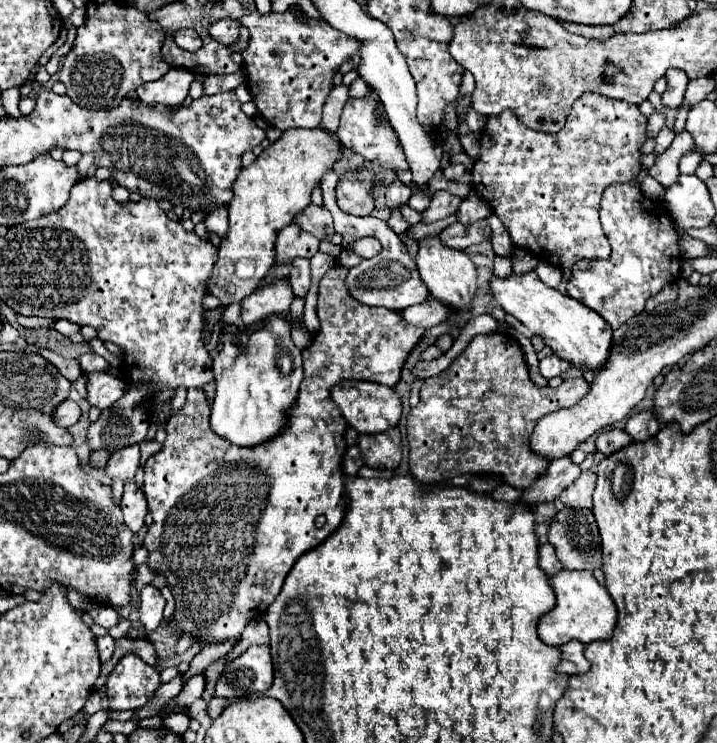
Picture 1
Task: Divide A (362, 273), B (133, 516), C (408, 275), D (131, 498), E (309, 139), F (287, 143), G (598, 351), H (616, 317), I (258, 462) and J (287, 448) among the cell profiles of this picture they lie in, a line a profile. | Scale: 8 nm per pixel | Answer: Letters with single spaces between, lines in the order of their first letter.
A C
B D
E F
G
H
I J

